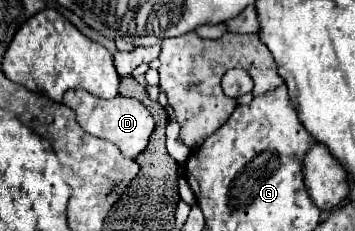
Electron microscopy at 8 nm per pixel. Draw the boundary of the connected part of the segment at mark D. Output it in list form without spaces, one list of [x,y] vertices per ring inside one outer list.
[[[70,89],[64,95],[62,103],[74,109],[82,129],[86,129],[94,137],[112,141],[120,149],[122,155],[134,159],[138,153],[142,153],[148,147],[148,139],[154,131],[154,117],[138,99],[124,97],[124,95],[116,95],[114,99],[100,99],[100,97],[90,95],[84,89]]]

